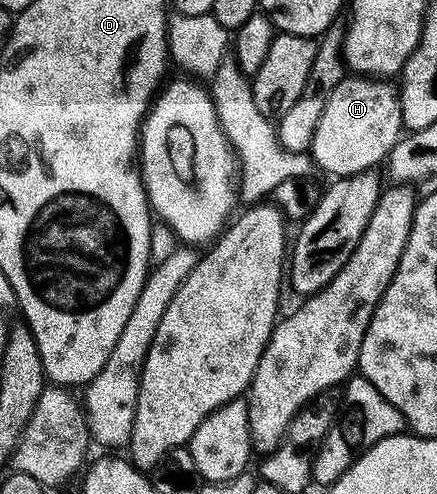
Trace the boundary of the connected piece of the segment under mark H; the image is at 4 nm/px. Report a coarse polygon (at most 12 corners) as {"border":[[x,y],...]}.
{"border":[[345,75],[310,156],[333,178],[375,170],[402,136],[400,95]]}

